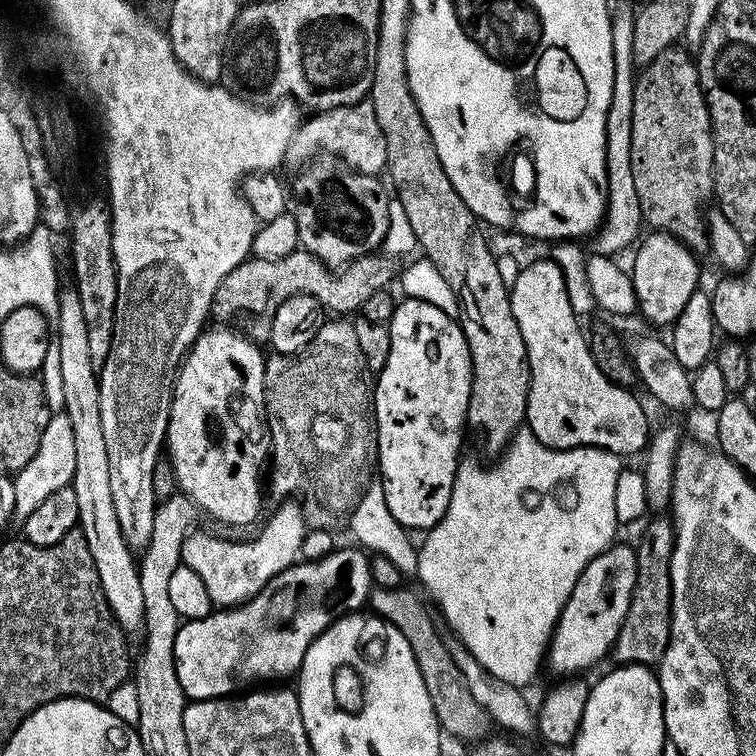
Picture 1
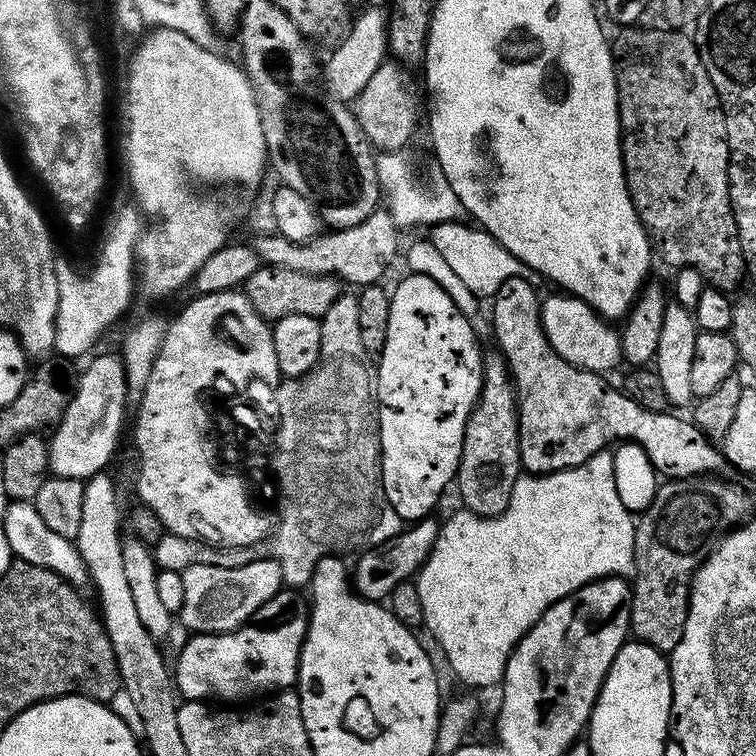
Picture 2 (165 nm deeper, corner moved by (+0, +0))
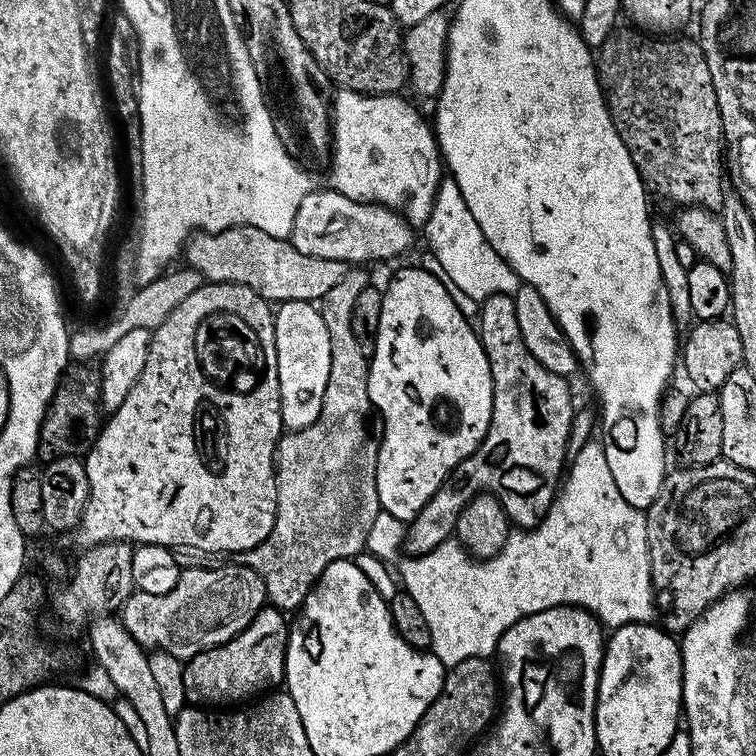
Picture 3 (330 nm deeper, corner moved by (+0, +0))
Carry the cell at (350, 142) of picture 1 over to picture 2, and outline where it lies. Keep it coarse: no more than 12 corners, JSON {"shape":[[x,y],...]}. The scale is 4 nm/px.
{"shape":[[396,62],[354,101],[373,149],[407,149],[416,100]]}

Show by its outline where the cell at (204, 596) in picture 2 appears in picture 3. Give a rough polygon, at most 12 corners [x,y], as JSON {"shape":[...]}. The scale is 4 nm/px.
{"shape":[[243,562],[185,568],[134,591],[122,623],[145,650],[187,662],[265,604]]}

